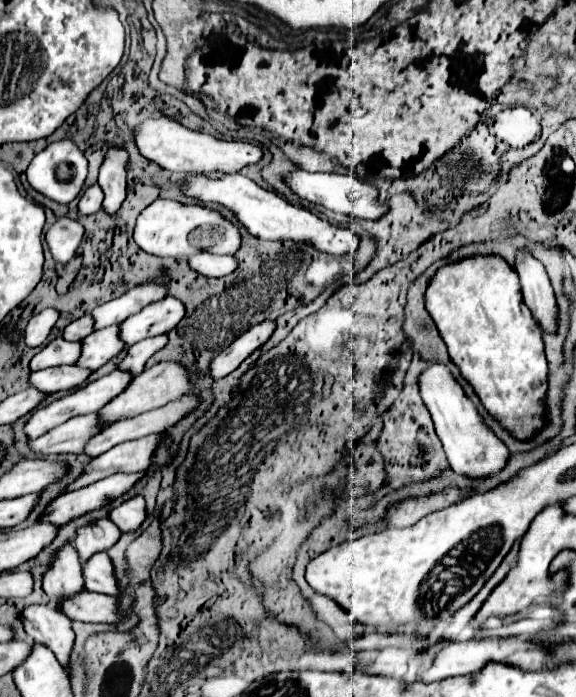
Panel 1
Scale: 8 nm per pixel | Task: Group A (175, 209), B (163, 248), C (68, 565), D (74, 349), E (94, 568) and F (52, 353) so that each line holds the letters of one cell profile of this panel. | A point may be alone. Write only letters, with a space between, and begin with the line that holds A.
A B
C
D F
E

